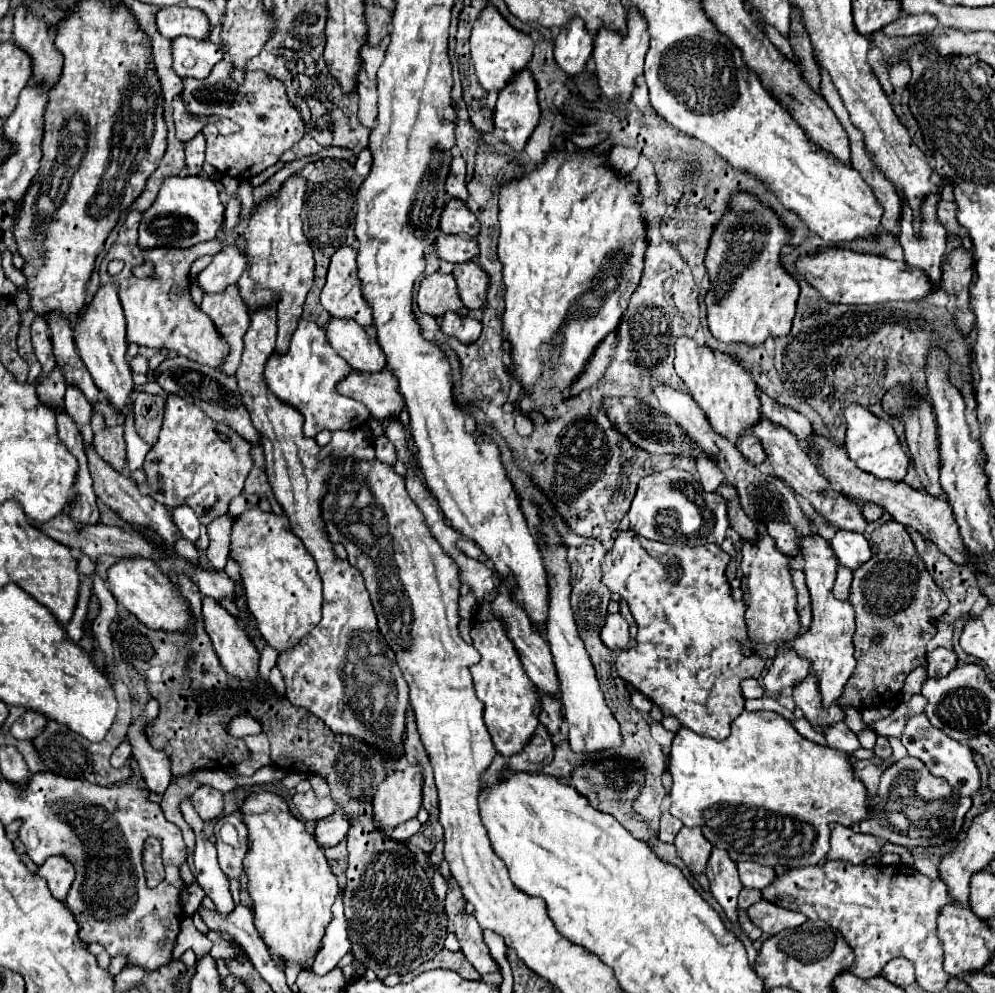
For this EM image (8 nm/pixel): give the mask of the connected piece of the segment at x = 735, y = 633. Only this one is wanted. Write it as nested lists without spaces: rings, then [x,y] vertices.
[[[626,529],[626,531],[618,531],[616,539],[614,539],[614,547],[606,553],[604,561],[602,561],[602,583],[612,591],[612,593],[618,593],[630,607],[630,613],[632,617],[636,619],[638,623],[638,635],[636,635],[636,647],[630,649],[630,651],[622,651],[618,657],[616,657],[616,669],[618,669],[618,675],[632,683],[640,693],[644,693],[652,703],[656,703],[664,715],[674,715],[678,717],[678,721],[682,723],[682,727],[688,727],[692,729],[694,733],[698,735],[704,735],[704,737],[712,737],[712,739],[726,739],[730,735],[730,721],[740,715],[740,711],[744,709],[744,695],[742,695],[742,689],[740,689],[740,681],[746,679],[746,677],[758,677],[764,669],[764,661],[758,659],[756,655],[750,655],[750,657],[744,657],[740,653],[740,645],[746,645],[748,649],[754,651],[752,645],[746,643],[746,623],[744,623],[744,603],[740,601],[734,601],[732,595],[730,595],[730,585],[728,585],[728,579],[726,579],[726,565],[730,561],[730,555],[722,551],[720,545],[700,545],[700,547],[688,547],[688,545],[666,545],[666,543],[660,543],[660,541],[650,541],[650,539],[644,539],[640,535],[636,535],[632,529]]]

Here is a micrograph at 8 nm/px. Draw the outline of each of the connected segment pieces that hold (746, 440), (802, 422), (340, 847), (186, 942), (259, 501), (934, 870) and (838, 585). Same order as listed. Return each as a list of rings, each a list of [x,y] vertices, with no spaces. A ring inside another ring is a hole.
[[[752,431],[744,433],[744,435],[736,441],[736,447],[738,447],[738,451],[740,451],[750,463],[754,463],[754,465],[762,465],[764,459],[766,459],[762,445],[760,445],[758,437],[752,435]]]
[[[760,391],[758,397],[760,397],[760,403],[762,403],[762,415],[766,419],[786,427],[788,431],[792,431],[798,437],[798,441],[806,447],[806,437],[810,437],[810,431],[812,431],[810,421],[804,415],[800,415],[798,411],[794,411],[790,407],[784,407],[778,401],[770,399],[764,391]]]
[[[346,839],[334,847],[325,849],[324,854],[327,859],[334,859],[337,861],[346,860],[348,856]]]
[[[184,917],[180,929],[182,929],[182,931],[178,933],[178,941],[176,941],[176,945],[174,945],[174,959],[180,959],[180,955],[182,955],[186,949],[194,949],[198,961],[204,959],[204,955],[208,955],[212,947],[208,947],[206,935],[200,933],[200,931],[194,927],[192,917]]]
[[[243,492],[238,497],[232,499],[227,515],[234,519],[254,506],[259,507],[265,512],[271,511],[271,506],[266,498],[260,495],[250,495]]]
[[[921,858],[915,861],[914,868],[916,871],[928,876],[934,880],[939,877],[938,867],[935,862],[932,862],[929,858]]]
[[[844,565],[838,567],[838,575],[833,586],[833,595],[839,600],[847,600],[852,582],[852,571]]]

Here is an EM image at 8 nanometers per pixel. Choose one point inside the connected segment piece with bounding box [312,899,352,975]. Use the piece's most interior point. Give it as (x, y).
(336, 944)

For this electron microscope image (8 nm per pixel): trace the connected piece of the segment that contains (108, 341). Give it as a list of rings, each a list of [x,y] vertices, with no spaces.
[[[116,285],[100,287],[94,295],[88,309],[84,309],[76,321],[78,335],[76,335],[76,347],[80,351],[80,357],[84,365],[88,367],[96,387],[106,395],[108,403],[120,413],[128,415],[132,413],[132,393],[134,393],[134,381],[132,381],[132,369],[126,359],[126,321],[122,313],[122,305],[118,301]]]

